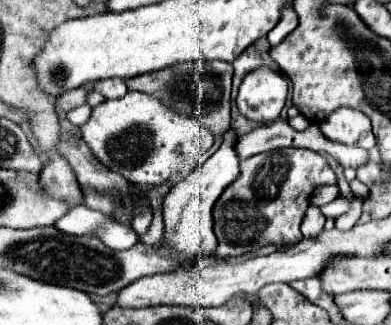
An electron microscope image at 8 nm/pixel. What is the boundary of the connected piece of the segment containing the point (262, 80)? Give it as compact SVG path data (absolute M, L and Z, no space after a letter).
M257 67L249 71L239 87L237 105L251 121L275 121L285 107L289 85L279 69Z

